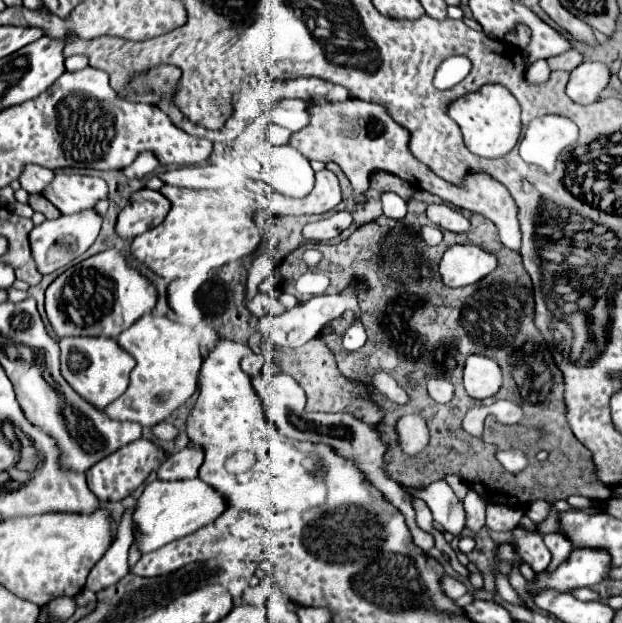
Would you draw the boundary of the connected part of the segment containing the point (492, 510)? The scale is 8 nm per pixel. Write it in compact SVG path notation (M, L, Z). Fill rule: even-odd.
M488 504L486 526L490 529L499 529L499 532L511 531L524 514L525 510L521 507Z

